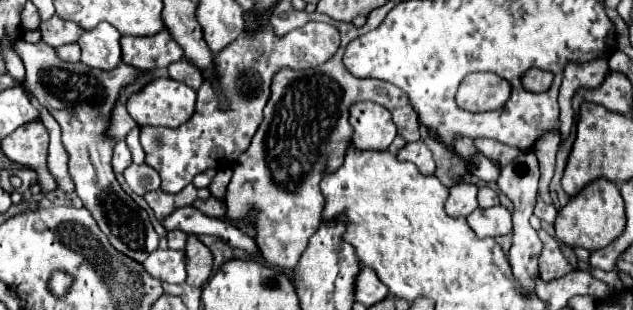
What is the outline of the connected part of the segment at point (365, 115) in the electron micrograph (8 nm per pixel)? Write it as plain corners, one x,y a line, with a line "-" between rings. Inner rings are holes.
357,103
351,111
353,147
359,151
387,151
397,135
389,111
377,103

